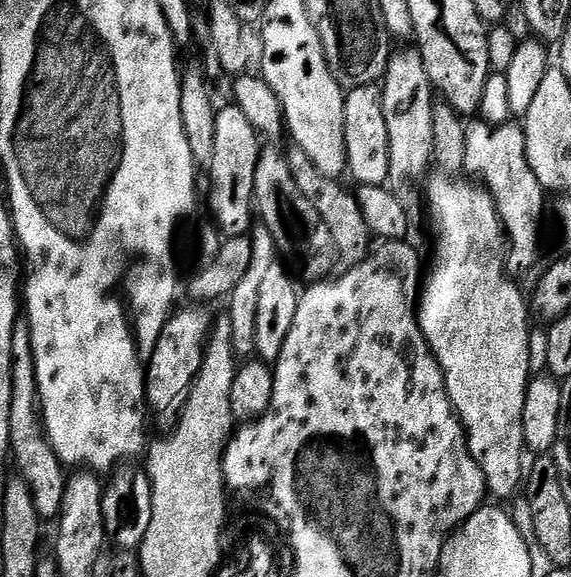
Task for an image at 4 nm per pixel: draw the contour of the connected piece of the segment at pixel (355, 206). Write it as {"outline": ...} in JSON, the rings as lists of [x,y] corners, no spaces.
{"outline":[[[293,146],[290,149],[288,149],[287,155],[289,169],[295,178],[295,186],[299,186],[299,190],[303,190],[307,202],[311,202],[315,206],[315,210],[321,216],[321,221],[331,230],[336,263],[342,269],[355,267],[371,251],[371,243],[369,244],[371,233],[363,218],[361,203],[357,200],[356,195],[345,196],[344,190],[337,185],[340,183],[332,176],[324,176],[315,166],[315,162],[311,162],[311,158],[307,158],[307,154],[303,154],[301,148]]]}

